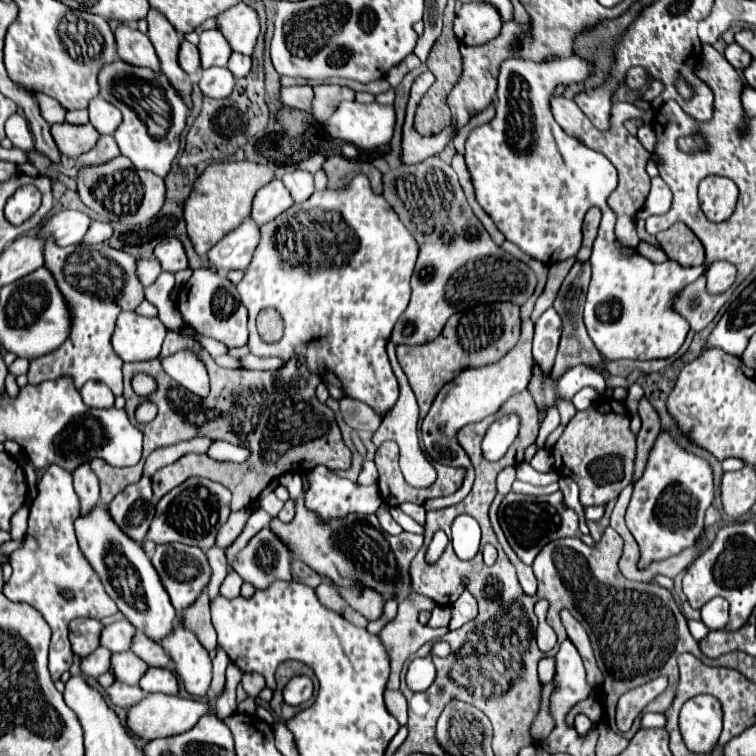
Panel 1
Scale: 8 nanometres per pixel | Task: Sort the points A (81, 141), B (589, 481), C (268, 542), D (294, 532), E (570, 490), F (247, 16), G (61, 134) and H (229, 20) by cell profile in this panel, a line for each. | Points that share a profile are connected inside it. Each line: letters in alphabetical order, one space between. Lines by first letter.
A G
B
C
D
E
F H

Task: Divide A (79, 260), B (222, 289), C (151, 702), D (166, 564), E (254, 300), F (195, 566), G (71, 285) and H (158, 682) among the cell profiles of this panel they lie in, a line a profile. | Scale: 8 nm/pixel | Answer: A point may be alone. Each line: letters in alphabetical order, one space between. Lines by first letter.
A G
B
C
D F
E
H

